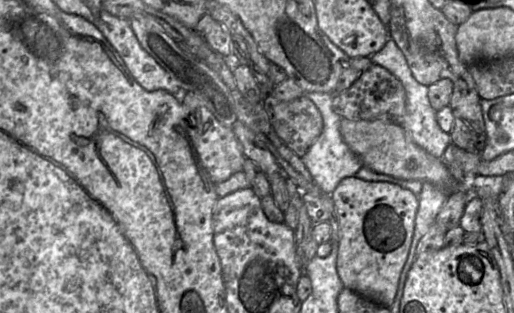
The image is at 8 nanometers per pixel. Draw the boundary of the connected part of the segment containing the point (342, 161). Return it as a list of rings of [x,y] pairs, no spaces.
[[[308,92],[304,94],[320,111],[323,119],[323,130],[301,159],[320,189],[326,194],[331,194],[342,179],[355,176],[363,164],[349,149],[341,136],[341,117],[332,109],[333,94],[324,92]]]

